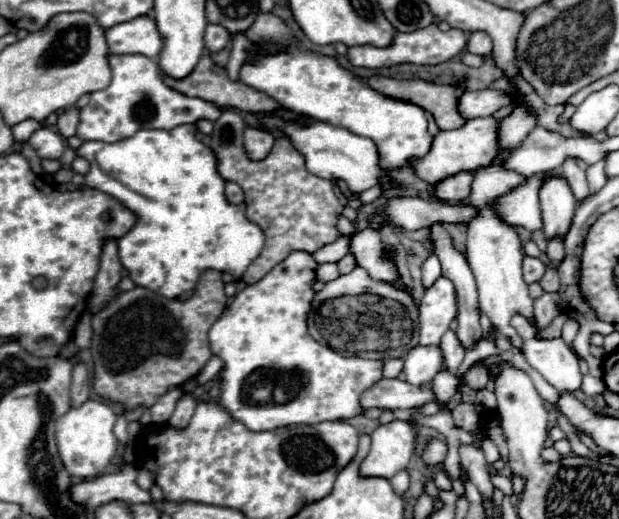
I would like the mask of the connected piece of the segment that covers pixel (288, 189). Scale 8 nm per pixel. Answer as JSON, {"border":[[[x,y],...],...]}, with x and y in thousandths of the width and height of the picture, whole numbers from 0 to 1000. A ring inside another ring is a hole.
{"border":[[[362,212],[359,224],[346,235],[342,289],[352,304],[355,339],[368,351],[381,351],[394,366],[397,420],[414,428],[430,455],[426,482],[391,528],[391,543],[410,547],[423,539],[468,486],[511,486],[514,478],[540,466],[549,455],[543,432],[556,397],[546,389],[533,347],[507,339],[494,328],[491,301],[465,266],[449,266],[439,293],[426,308],[414,312],[404,308],[394,293],[391,250],[394,231],[388,220],[378,212]]]}

